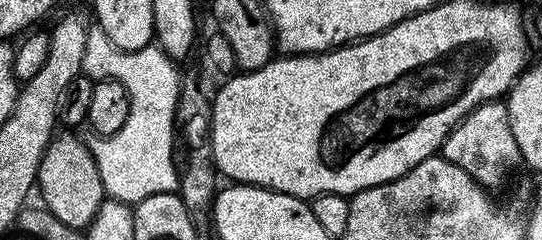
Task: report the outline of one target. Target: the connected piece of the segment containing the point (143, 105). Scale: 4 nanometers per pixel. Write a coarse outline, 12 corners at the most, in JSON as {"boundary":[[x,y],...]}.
{"boundary":[[88,28],[82,74],[117,79],[128,115],[94,138],[106,196],[172,190],[183,83],[156,44],[123,51]]}

